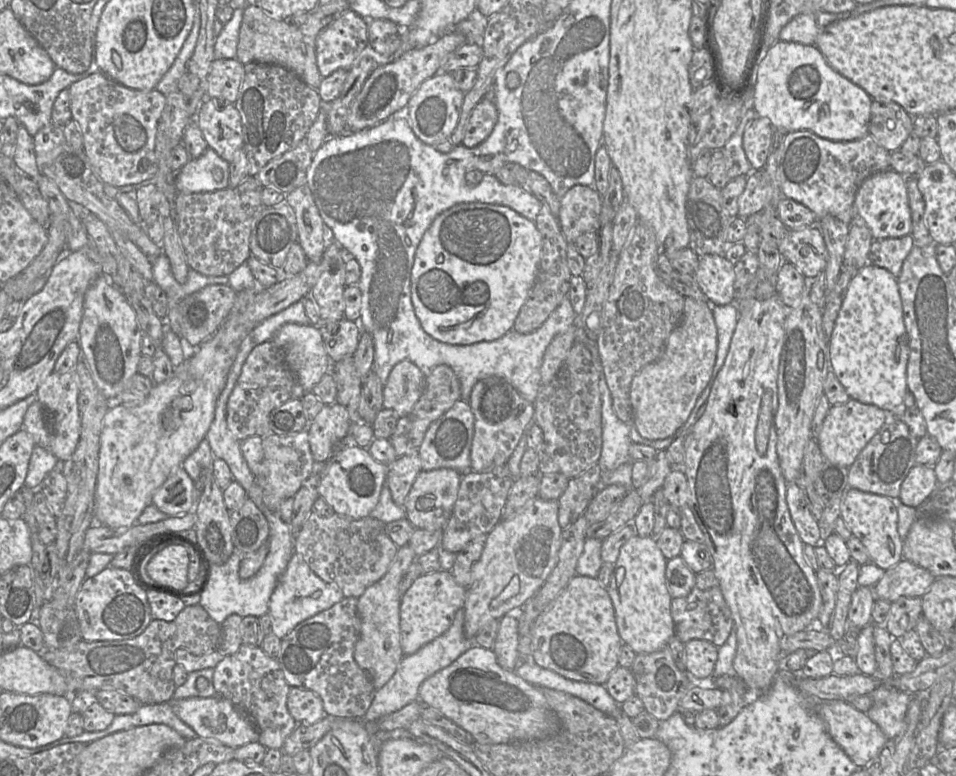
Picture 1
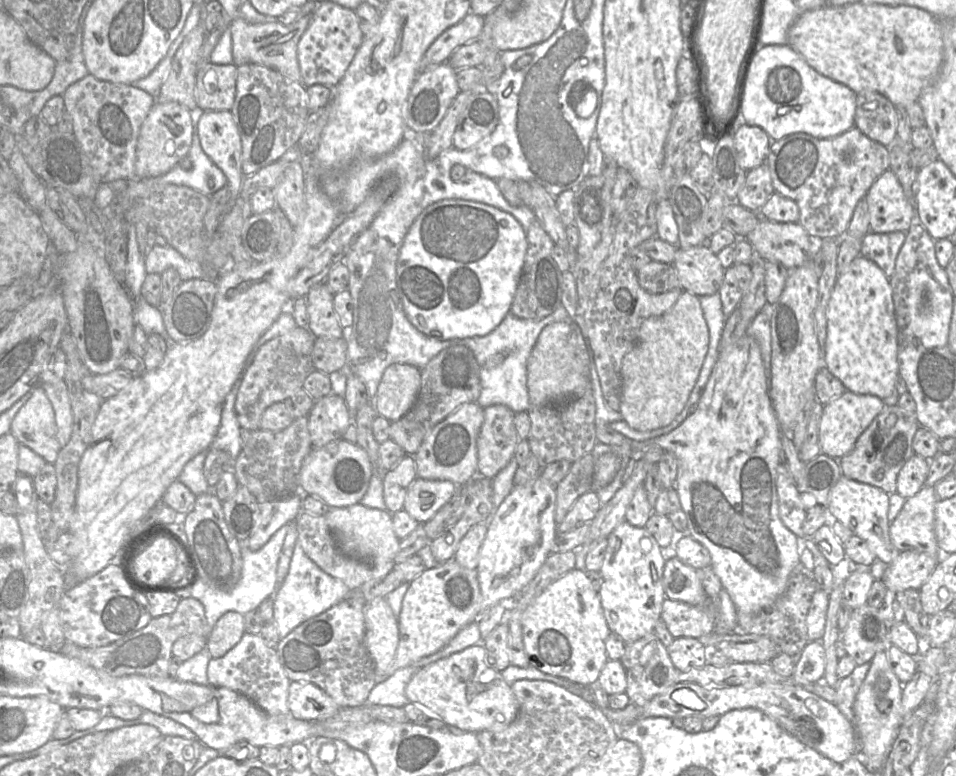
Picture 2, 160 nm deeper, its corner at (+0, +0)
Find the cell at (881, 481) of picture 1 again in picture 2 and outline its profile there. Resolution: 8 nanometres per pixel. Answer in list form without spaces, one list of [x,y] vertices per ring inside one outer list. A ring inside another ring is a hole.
[[[886,405],[858,437],[854,448],[840,459],[842,475],[880,488],[887,494],[897,491],[897,476],[914,455],[912,441],[919,428],[916,417],[896,405]]]

